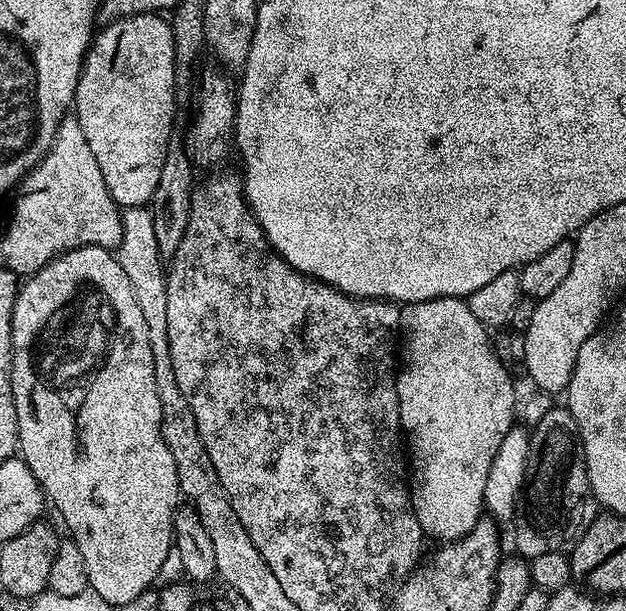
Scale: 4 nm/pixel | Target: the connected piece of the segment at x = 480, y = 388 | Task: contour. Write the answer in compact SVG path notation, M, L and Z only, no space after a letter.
M431 299L430 301L418 301L407 304L400 312L400 329L402 336L402 355L404 351L404 368L396 371L396 392L398 393L398 405L400 406L400 426L406 436L406 451L410 456L410 494L412 497L412 512L418 517L418 525L425 536L433 535L436 541L451 541L460 538L474 527L478 520L485 514L484 490L486 489L486 477L490 473L490 461L494 461L494 453L498 453L498 445L502 445L502 437L510 433L510 429L518 419L518 399L516 403L516 387L504 368L498 352L492 348L492 339L489 328L483 327L470 313L467 302L464 299Z

